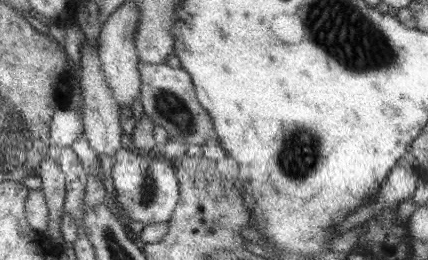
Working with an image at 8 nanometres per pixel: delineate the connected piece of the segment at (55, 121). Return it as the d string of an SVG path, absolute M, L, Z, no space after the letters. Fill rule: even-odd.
M63 107L53 113L49 126L49 145L69 148L82 135L82 114Z

